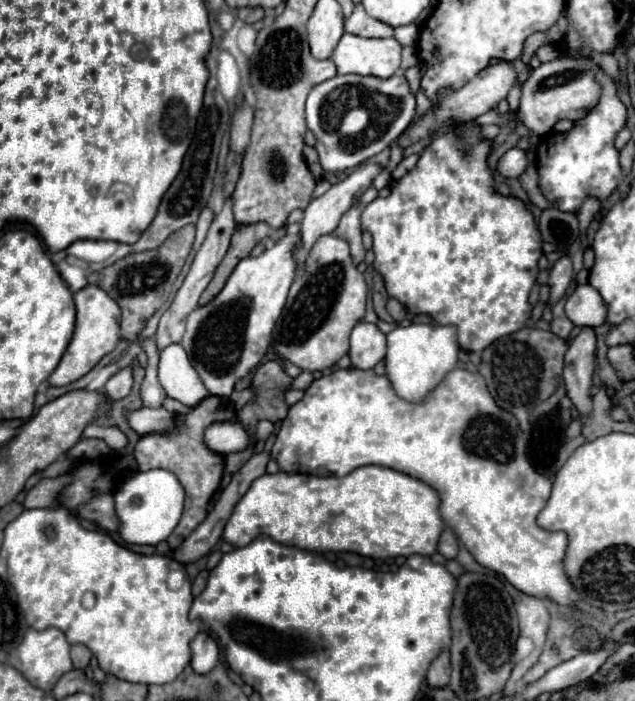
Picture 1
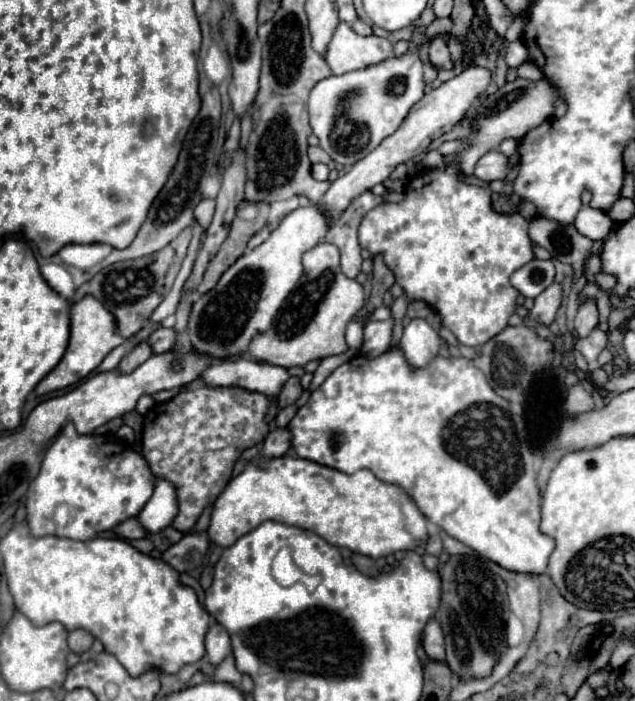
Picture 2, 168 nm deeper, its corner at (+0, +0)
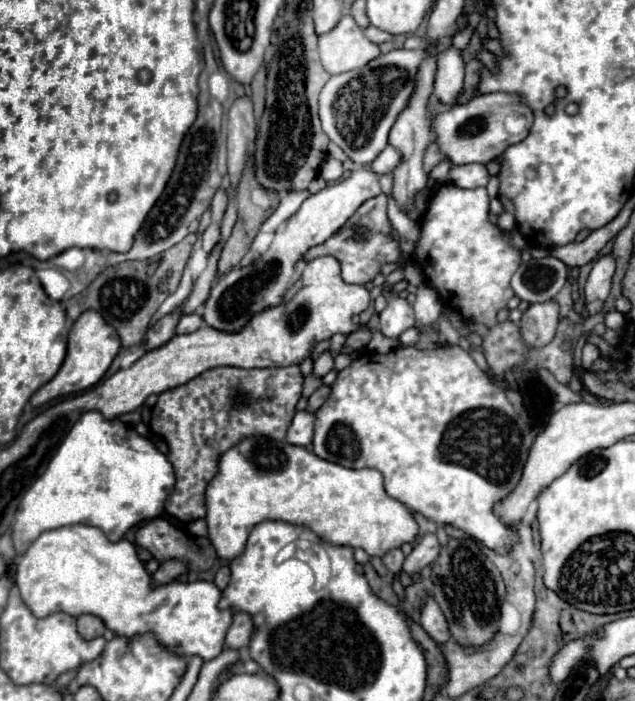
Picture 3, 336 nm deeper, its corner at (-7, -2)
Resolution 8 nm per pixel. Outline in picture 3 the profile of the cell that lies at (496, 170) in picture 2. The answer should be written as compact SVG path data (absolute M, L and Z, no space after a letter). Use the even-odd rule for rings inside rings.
M460 165L452 167L448 173L448 181L460 189L476 189L476 187L486 187L490 175L484 165Z

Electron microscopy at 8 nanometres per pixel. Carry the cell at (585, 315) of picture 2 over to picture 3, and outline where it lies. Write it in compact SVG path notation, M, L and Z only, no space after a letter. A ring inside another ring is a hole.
M612 253L602 255L594 263L594 267L588 275L588 283L586 283L586 307L588 307L590 315L602 311L604 301L610 293L610 281L612 281L614 269L616 269L616 261L614 261Z

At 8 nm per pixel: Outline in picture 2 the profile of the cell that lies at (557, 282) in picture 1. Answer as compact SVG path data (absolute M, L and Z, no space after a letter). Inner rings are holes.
M555 281L539 297L535 297L535 307L531 309L529 317L539 319L543 325L549 325L555 319L557 309L561 307L561 299L563 299L563 285Z

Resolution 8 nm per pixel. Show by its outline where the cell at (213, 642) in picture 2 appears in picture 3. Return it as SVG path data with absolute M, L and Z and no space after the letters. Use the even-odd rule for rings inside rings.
M236 613L234 615L234 621L228 629L228 635L226 635L226 647L232 647L232 649L240 649L240 647L246 647L250 643L250 637L252 637L252 617L248 613Z

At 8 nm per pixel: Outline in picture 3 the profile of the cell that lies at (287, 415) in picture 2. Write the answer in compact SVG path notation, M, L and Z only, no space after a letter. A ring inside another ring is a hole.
M322 385L318 391L314 391L314 395L308 399L308 411L318 411L320 409L320 405L328 399L328 395L330 395L330 387L328 385Z

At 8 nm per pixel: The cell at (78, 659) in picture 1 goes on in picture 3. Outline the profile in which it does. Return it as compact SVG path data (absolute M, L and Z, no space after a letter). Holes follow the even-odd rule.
M80 615L78 617L78 633L84 637L84 639L92 639L92 637L98 637L102 635L106 629L104 621L96 615Z

